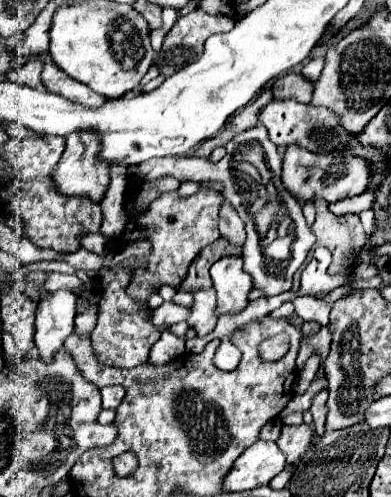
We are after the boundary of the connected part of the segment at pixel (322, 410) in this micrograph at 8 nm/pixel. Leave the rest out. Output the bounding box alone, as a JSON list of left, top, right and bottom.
[310,388,328,438]

